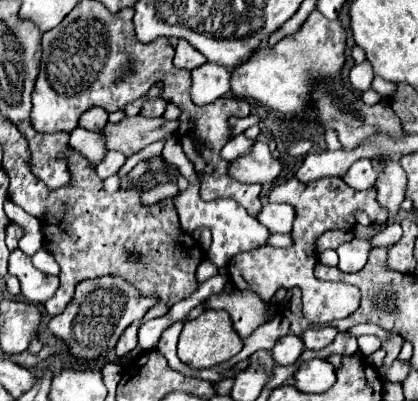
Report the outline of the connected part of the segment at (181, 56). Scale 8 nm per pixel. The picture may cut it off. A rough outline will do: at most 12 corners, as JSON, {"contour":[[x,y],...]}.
{"contour":[[178,40],[174,66],[194,70],[204,64],[202,52],[188,40]]}

